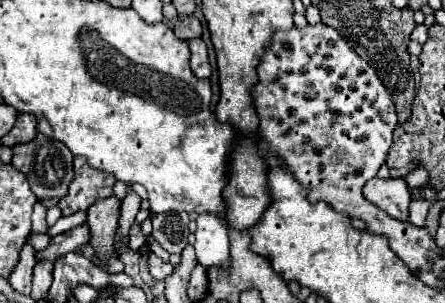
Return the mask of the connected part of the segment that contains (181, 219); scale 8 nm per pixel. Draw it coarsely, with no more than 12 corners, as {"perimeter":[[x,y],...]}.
{"perimeter":[[188,213],[152,217],[152,237],[168,251],[188,245]]}

